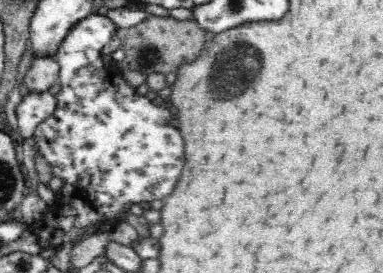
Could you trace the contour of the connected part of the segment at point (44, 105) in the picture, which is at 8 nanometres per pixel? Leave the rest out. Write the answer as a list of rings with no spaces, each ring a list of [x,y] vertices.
[[[30,92],[28,96],[22,98],[17,107],[17,117],[23,139],[32,137],[36,127],[50,115],[54,115],[54,109],[56,109],[56,97],[50,92]]]

